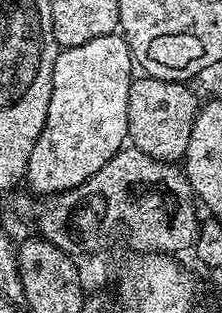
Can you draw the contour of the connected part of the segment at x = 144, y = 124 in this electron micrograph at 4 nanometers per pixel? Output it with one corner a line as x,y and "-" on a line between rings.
148,76
134,77
127,96
128,141
132,149
151,156
155,162
177,164
184,159
187,144
191,144
191,128
199,109
199,101
189,88
183,82

